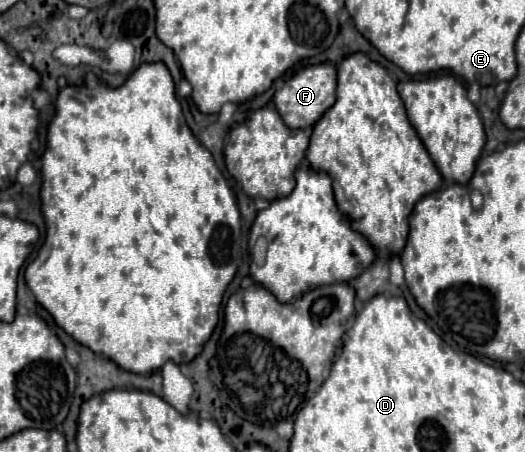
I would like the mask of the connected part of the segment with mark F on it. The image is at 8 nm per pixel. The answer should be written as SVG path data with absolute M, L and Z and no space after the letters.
M329 63L313 65L307 69L299 69L285 85L275 91L275 107L287 127L291 129L311 129L333 105L335 105L335 89L337 89L337 69Z

